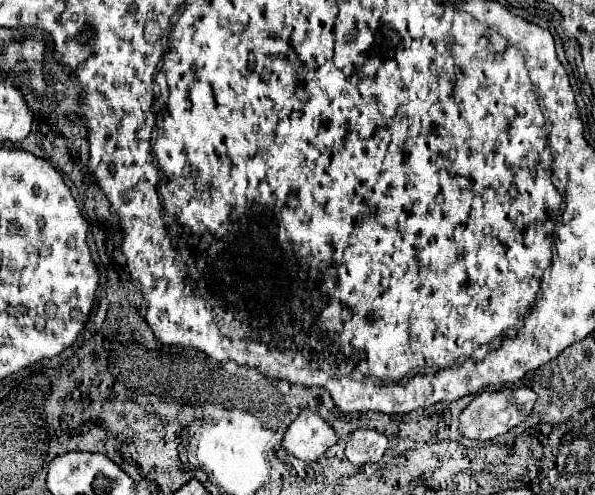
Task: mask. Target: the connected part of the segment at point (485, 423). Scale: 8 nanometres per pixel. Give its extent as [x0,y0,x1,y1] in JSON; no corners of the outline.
[461,387,537,441]

